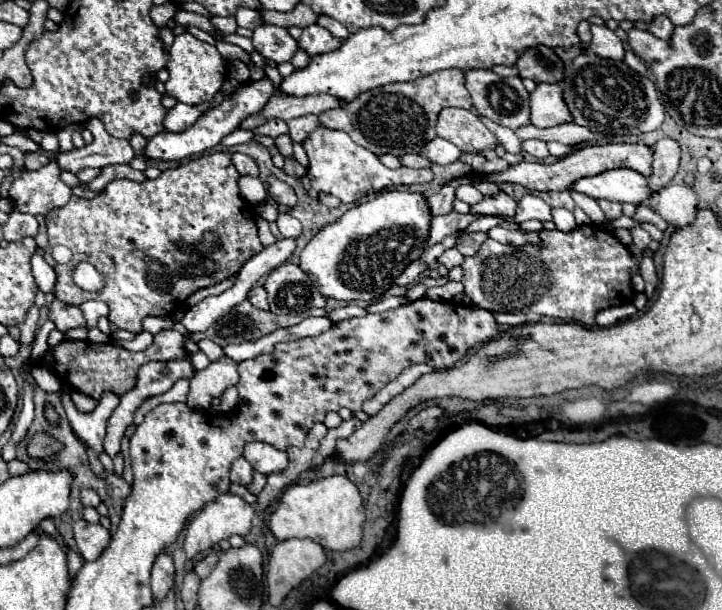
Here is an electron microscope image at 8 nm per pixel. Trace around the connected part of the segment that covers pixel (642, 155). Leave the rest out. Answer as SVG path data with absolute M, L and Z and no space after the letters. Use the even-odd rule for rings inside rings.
M606 143L606 145L588 145L582 147L562 159L558 159L556 163L518 163L512 165L510 169L502 171L502 173L490 173L484 175L484 181L494 181L494 183L520 183L528 189L536 189L536 191L562 191L572 187L574 181L582 179L582 177L590 177L590 175L598 175L602 171L608 169L616 169L616 167L628 167L634 169L642 175L652 175L652 149L644 143Z

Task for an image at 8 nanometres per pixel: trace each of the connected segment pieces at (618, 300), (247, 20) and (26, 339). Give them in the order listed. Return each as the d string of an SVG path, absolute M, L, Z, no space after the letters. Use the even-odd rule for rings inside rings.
M580 225L568 233L558 229L538 231L540 247L526 243L524 247L504 245L494 239L486 239L476 255L466 257L462 263L464 293L472 299L476 307L498 311L498 313L534 313L535 317L556 317L566 321L578 321L584 325L596 325L596 313L606 307L632 303L636 291L632 287L632 275L638 273L638 263L632 257L630 249L620 243L620 239L602 225Z
M240 7L234 15L236 23L240 27L246 27L246 29L256 29L258 25L262 25L262 19L260 19L260 13L256 9L246 9L246 7Z
M32 305L30 311L28 311L28 315L26 315L26 319L24 319L24 323L20 325L20 333L22 333L20 343L22 343L22 345L30 345L30 343L34 341L36 323L38 323L38 307Z

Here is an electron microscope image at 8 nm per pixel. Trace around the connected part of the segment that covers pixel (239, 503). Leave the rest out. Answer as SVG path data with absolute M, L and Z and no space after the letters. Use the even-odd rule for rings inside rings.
M226 493L220 495L216 501L208 503L190 523L186 529L186 539L184 539L184 553L186 559L194 559L200 551L212 549L216 543L220 543L222 539L228 539L230 535L246 535L252 527L252 517L254 517L254 507L250 507L244 499L240 499L238 495Z

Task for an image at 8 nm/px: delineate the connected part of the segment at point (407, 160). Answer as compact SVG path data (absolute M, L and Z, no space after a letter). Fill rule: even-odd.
M402 155L400 157L400 163L404 167L412 167L412 169L420 169L420 167L430 167L432 163L420 155Z

